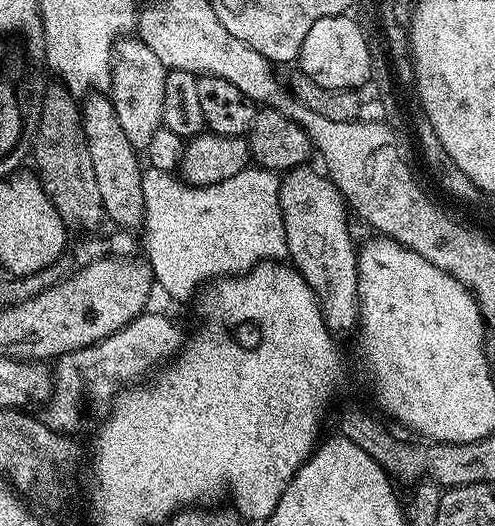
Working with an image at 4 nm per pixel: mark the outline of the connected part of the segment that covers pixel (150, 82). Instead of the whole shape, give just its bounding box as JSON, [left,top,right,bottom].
[110,37,168,149]

